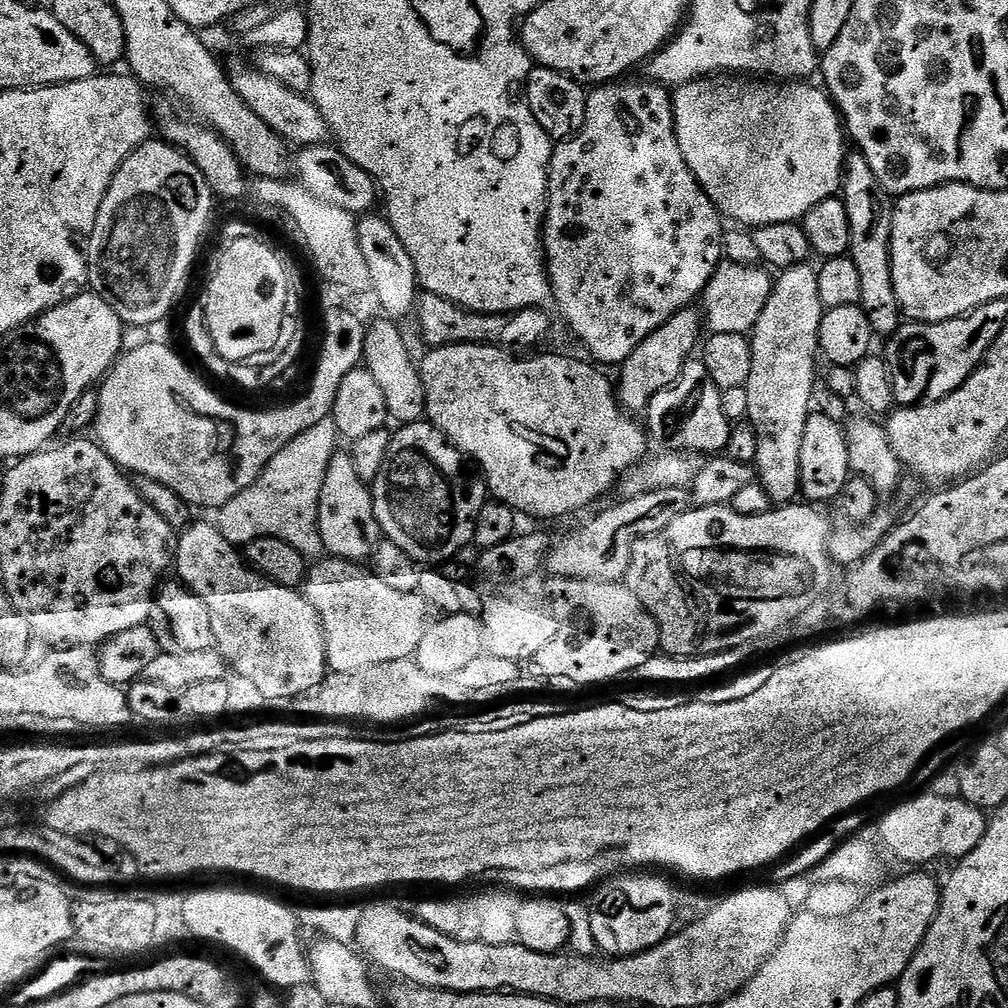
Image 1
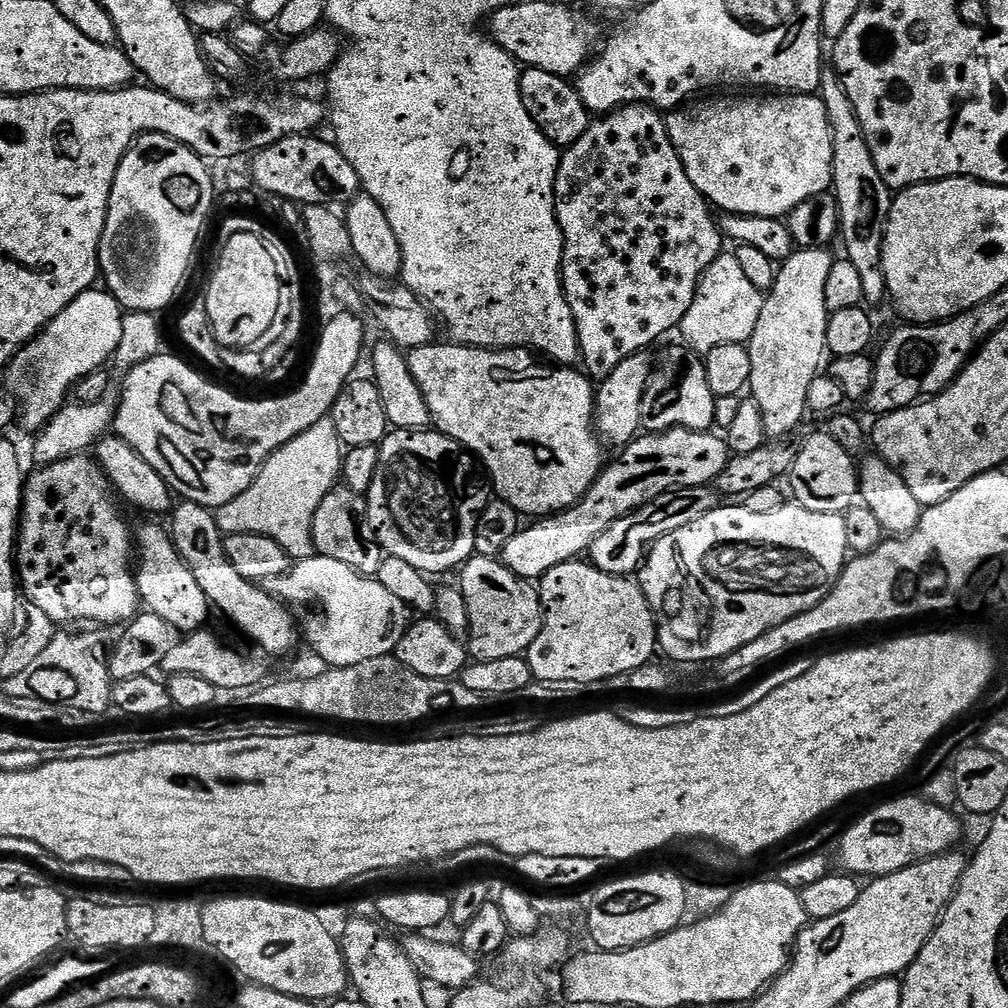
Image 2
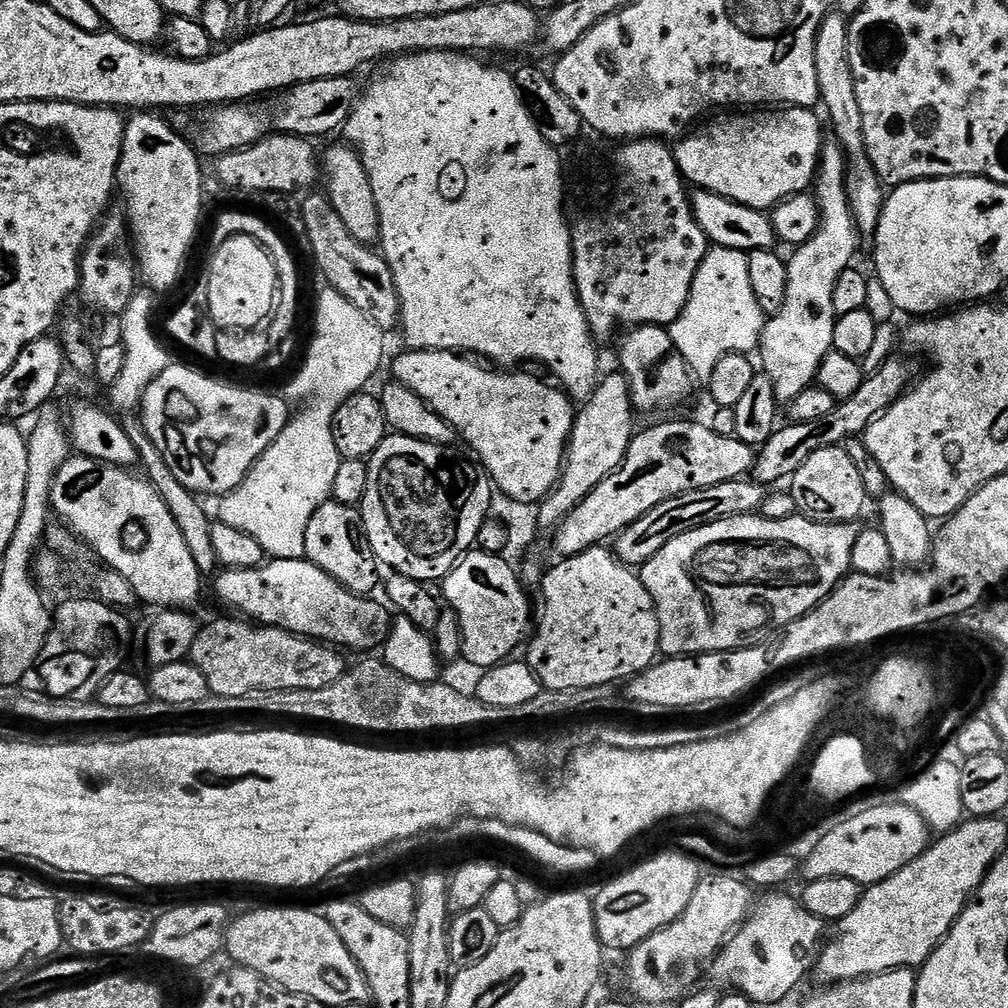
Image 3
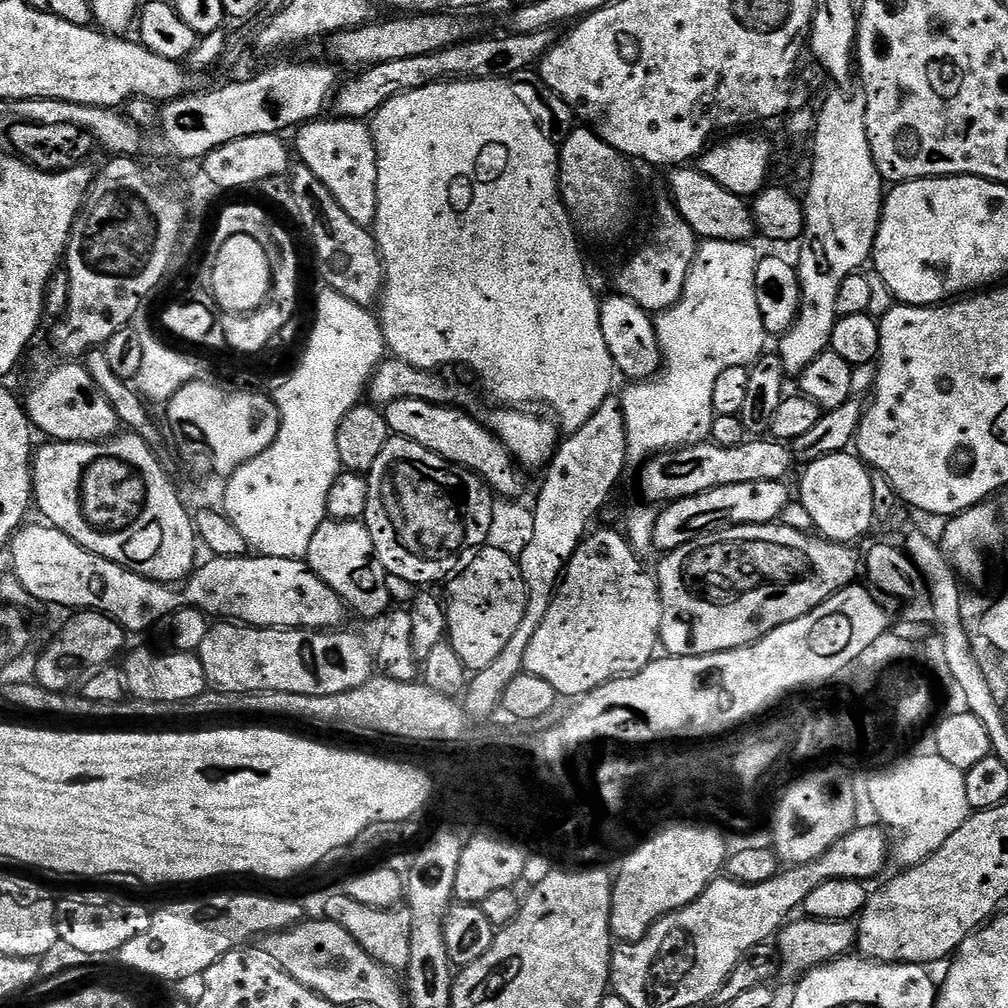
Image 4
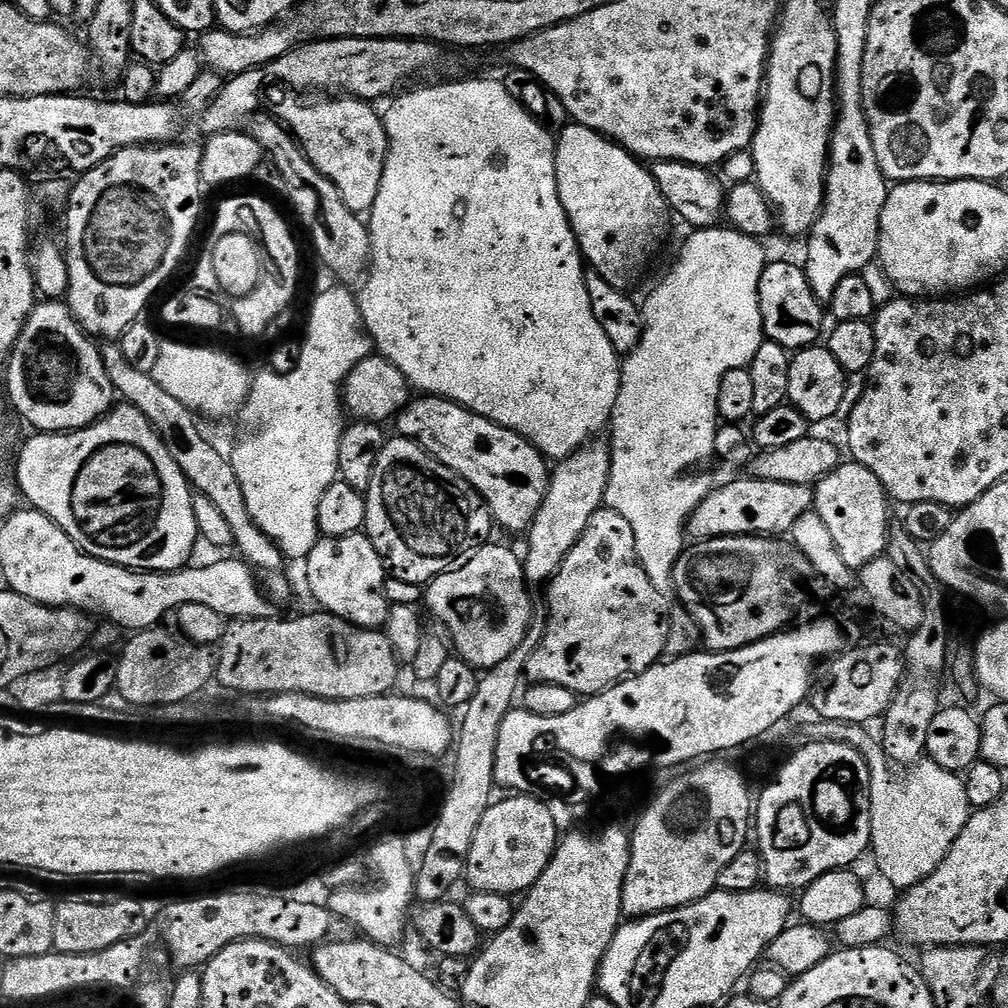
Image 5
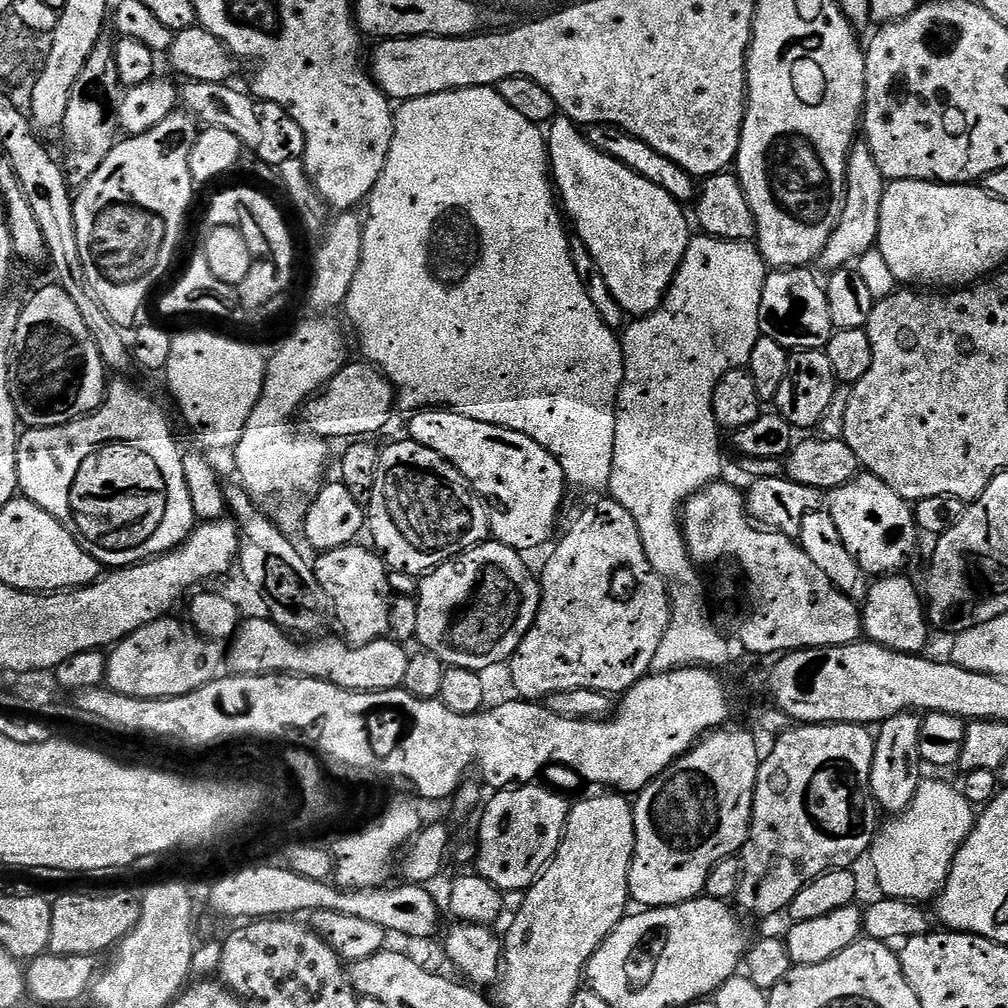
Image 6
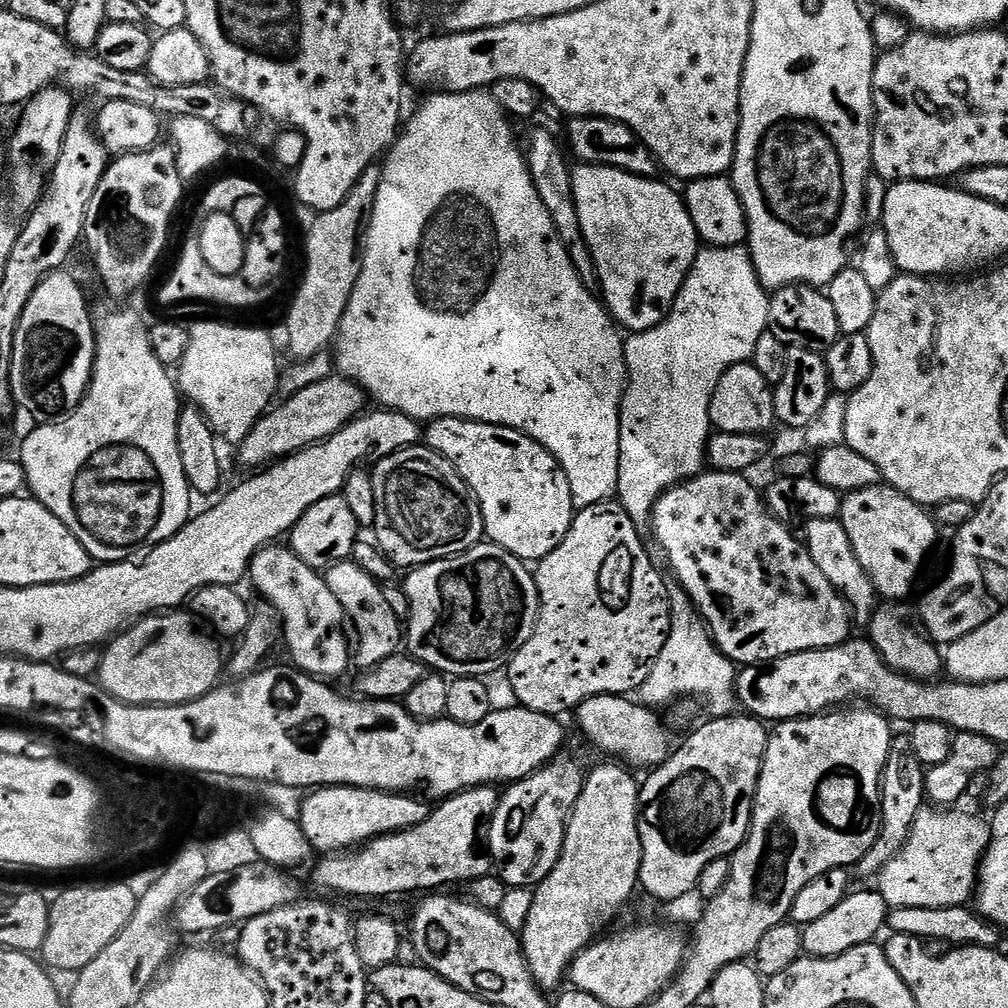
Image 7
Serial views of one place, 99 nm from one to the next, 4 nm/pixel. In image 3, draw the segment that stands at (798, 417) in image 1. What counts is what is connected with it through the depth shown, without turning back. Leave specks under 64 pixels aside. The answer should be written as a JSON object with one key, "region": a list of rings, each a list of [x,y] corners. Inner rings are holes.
{"region":[[[835,142],[820,149],[820,166],[814,181],[814,195],[820,204],[820,229],[805,244],[799,245],[787,261],[786,302],[775,316],[767,317],[758,349],[762,372],[770,378],[774,394],[786,406],[802,390],[813,387],[822,358],[833,351],[834,326],[838,319],[834,310],[834,286],[846,269],[853,267],[856,247],[862,243],[848,205],[844,181],[848,174],[848,158]]]}

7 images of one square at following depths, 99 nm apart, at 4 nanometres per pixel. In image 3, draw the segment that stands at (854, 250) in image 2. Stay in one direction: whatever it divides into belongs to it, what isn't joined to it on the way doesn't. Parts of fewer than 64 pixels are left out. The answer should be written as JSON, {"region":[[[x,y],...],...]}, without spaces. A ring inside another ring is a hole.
{"region":[[[833,10],[824,17],[816,32],[814,46],[814,66],[818,70],[820,104],[828,111],[832,123],[835,143],[844,149],[848,158],[848,174],[844,181],[848,191],[848,205],[856,223],[857,233],[864,238],[875,237],[876,227],[884,209],[886,188],[880,175],[874,170],[867,152],[864,151],[864,131],[862,130],[862,110],[858,107],[858,94],[854,90],[854,74],[850,70],[850,42],[848,41],[849,17]]]}

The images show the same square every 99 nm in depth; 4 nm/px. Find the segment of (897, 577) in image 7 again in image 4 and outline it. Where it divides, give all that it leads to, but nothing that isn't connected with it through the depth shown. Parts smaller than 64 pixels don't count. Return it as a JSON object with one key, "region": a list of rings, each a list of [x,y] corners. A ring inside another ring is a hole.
{"region":[[[851,451],[823,456],[811,461],[800,476],[798,502],[806,506],[810,518],[814,518],[814,529],[823,539],[834,544],[855,545],[876,520],[873,503],[871,471],[859,455]]]}

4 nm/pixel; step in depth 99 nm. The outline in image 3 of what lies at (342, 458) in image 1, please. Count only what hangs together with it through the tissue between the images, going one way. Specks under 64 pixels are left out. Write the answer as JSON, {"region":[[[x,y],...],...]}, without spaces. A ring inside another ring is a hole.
{"region":[[[331,498],[322,506],[318,506],[318,510],[314,510],[310,526],[306,526],[304,559],[326,570],[330,578],[334,578],[343,588],[358,596],[375,593],[372,591],[380,580],[380,572],[382,573],[381,565],[366,538],[364,519],[359,507],[354,504],[343,504]]]}

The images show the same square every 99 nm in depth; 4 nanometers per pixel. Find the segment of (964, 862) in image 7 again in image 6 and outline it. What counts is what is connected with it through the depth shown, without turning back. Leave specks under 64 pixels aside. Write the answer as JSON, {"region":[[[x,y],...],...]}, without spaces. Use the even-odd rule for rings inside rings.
{"region":[[[925,779],[917,787],[913,801],[900,815],[893,815],[889,824],[879,829],[876,839],[872,842],[870,851],[873,854],[875,869],[878,870],[878,880],[885,896],[892,896],[895,900],[911,900],[913,902],[931,901],[939,896],[952,869],[954,858],[958,850],[972,833],[972,826],[976,823],[977,813],[974,806],[964,797],[959,787],[951,788],[940,780]]]}

